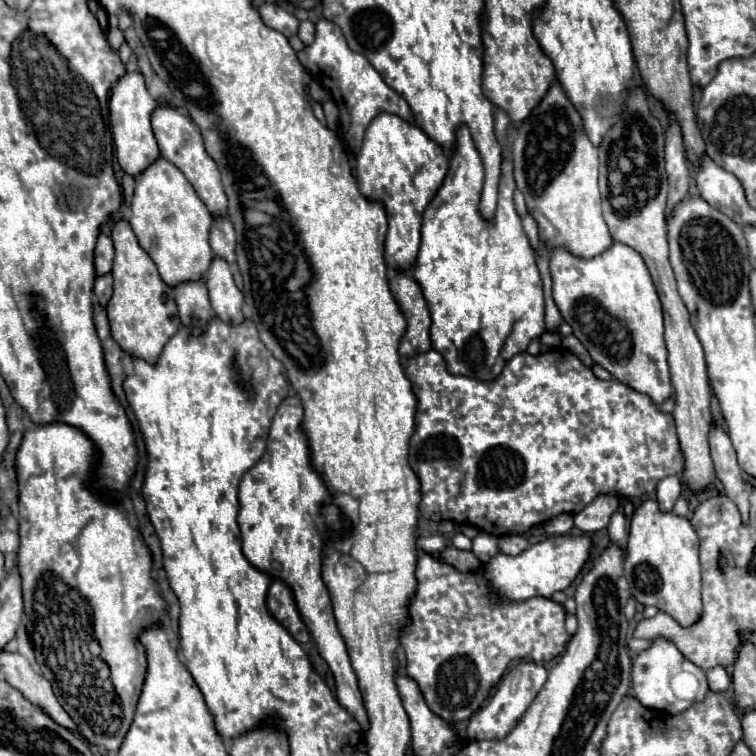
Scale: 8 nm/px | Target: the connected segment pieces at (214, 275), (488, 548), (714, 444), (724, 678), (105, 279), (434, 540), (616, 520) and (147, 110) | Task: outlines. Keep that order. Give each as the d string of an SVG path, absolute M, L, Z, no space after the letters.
M214 256L208 272L206 272L206 286L212 302L212 310L224 322L242 322L242 292L236 288L230 266L224 258Z
M480 531L473 539L472 552L480 558L480 562L488 562L494 554L498 554L498 538Z
M712 422L710 432L708 432L708 444L710 444L710 456L714 462L716 478L724 484L726 494L730 498L734 498L734 502L738 502L742 520L746 522L746 514L748 514L748 506L750 506L750 502L748 502L750 488L744 486L744 474L742 474L742 468L738 466L736 452L732 448L728 432L722 426Z
M714 666L714 668L706 670L706 678L708 678L710 690L724 692L730 686L730 676L726 674L726 670L722 666Z
M110 274L96 278L94 294L96 294L96 298L98 298L100 306L104 306L104 308L106 308L108 300L110 300L110 296L112 296L112 276L110 276Z
M420 536L418 538L418 546L428 552L428 554L434 554L434 552L442 552L446 546L448 546L448 540L442 538L442 536Z
M613 514L608 527L609 537L622 548L626 548L626 534L628 534L627 519L624 514Z
M138 70L136 72L126 72L112 86L108 106L110 106L110 128L112 128L116 158L118 158L124 172L128 172L132 176L138 176L144 168L148 168L160 156L152 126L150 126L150 114L154 112L156 100L148 94L142 72L138 72Z

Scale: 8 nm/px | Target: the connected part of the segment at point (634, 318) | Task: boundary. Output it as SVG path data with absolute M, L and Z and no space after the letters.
M612 242L608 250L594 258L582 258L570 250L558 246L550 254L550 274L552 274L552 292L554 302L564 318L574 328L574 336L584 344L588 354L596 364L606 368L616 380L626 382L630 388L648 394L656 404L662 404L672 394L670 372L668 372L668 350L664 344L664 322L662 322L662 304L658 300L650 272L642 256L622 244Z

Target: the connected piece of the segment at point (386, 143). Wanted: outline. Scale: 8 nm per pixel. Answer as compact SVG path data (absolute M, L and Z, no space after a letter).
M378 114L366 128L362 150L356 158L356 174L360 190L370 200L382 200L388 214L386 232L386 264L398 270L410 270L418 254L422 210L426 202L442 186L448 170L448 154L418 126L398 118L396 114Z

